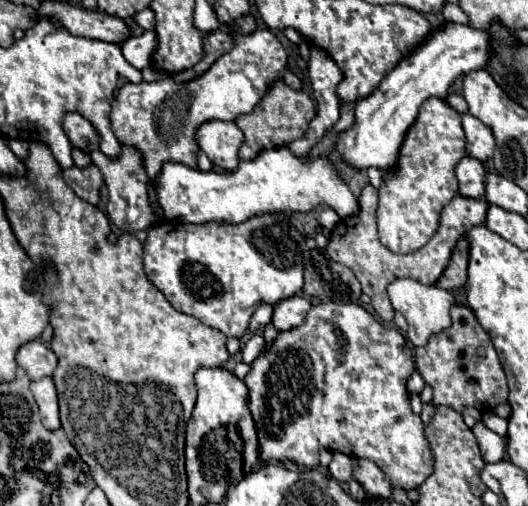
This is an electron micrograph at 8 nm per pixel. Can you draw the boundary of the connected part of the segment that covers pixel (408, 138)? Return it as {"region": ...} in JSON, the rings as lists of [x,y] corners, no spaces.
{"region":[[[429,98],[421,104],[415,122],[403,136],[397,166],[387,170],[379,188],[379,240],[391,252],[407,254],[427,244],[439,226],[439,214],[455,198],[457,178],[455,166],[465,158],[465,134],[461,128],[461,116],[443,98]]]}

